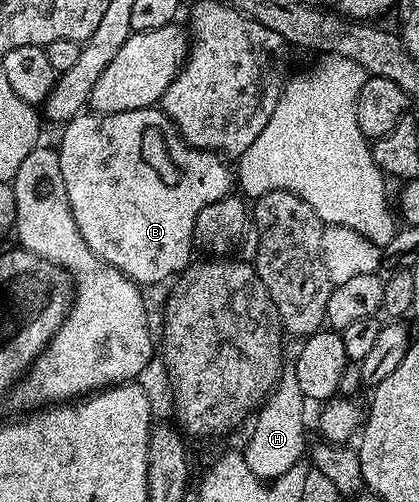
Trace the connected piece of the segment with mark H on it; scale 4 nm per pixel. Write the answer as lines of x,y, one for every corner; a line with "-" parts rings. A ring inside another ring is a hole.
296,374
281,375
277,386
255,415
252,432
246,446
242,448
243,456
252,474
265,480
273,480
283,476
303,459
308,446
304,428
304,406
306,399
300,386
297,385

